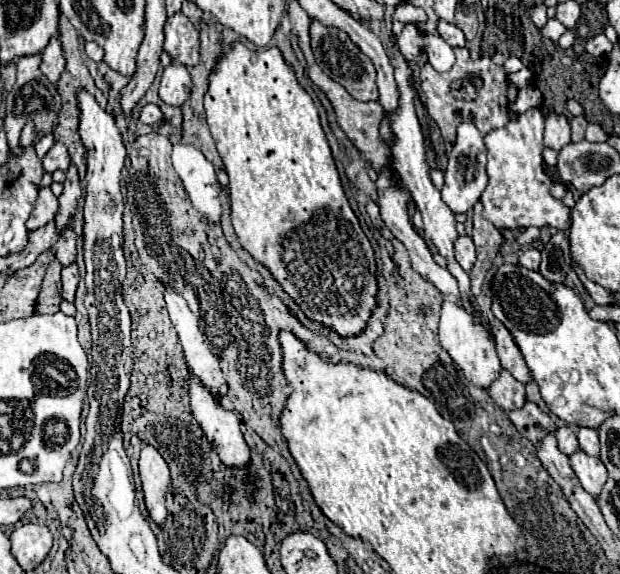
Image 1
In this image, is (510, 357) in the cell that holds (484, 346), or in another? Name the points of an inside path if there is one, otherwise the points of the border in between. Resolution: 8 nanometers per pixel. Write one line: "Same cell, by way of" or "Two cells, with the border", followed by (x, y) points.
Two cells, with the border (489, 330), (492, 337), (494, 338), (497, 356), (499, 357), (502, 369)

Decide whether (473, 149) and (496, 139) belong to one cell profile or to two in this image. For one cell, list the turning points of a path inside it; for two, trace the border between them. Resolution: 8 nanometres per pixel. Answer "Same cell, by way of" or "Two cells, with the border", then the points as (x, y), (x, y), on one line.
Two cells, with the border (480, 200), (481, 194), (487, 187), (488, 182), (488, 176), (486, 173), (487, 149), (485, 148), (484, 135)

